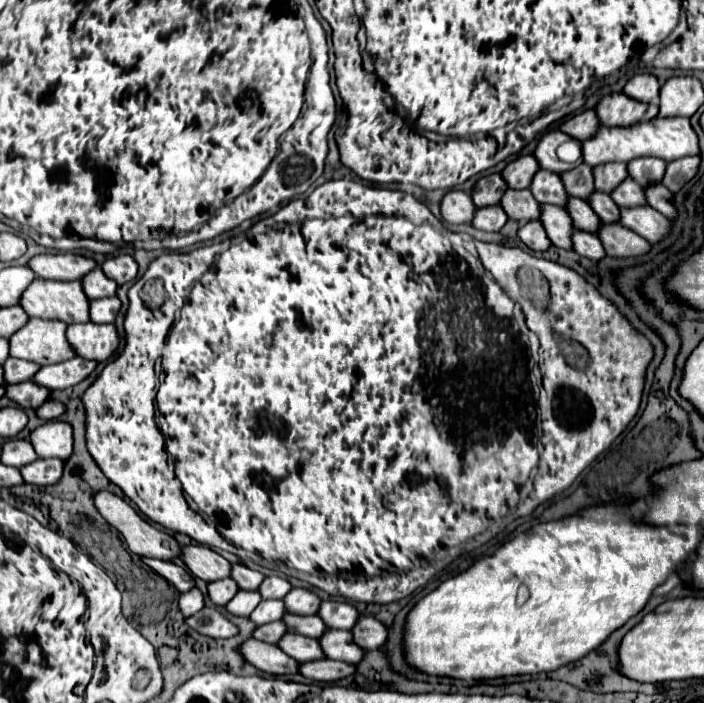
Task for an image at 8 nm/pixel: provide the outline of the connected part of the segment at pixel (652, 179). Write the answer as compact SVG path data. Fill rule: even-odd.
M643 157L643 159L631 161L631 163L627 165L629 177L635 179L641 187L661 183L661 181L663 181L665 167L667 167L667 163L665 163L665 161L659 161L659 159L655 159L655 157Z

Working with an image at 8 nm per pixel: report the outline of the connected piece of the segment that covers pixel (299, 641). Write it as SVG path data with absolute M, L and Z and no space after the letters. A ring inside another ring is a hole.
M287 633L281 641L279 647L291 655L293 659L301 661L319 661L319 657L323 657L323 649L319 649L319 641L311 639L311 637L303 637L297 633Z

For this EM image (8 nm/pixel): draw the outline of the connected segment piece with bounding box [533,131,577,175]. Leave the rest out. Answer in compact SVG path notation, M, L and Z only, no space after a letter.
M547 131L547 133L539 139L537 149L535 149L533 155L535 155L535 159L539 161L541 169L547 169L547 171L553 171L553 173L561 175L561 173L577 167L577 163L563 163L563 161L559 161L557 155L555 155L555 149L557 149L561 143L569 141L569 139L571 139L571 137L565 135L563 131Z

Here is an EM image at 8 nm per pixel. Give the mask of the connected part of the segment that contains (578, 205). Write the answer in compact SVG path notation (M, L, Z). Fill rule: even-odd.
M569 197L567 211L569 211L569 215L571 215L571 219L573 219L573 225L575 225L577 229L597 235L601 221L599 221L599 217L595 217L595 211L587 205L587 201L577 199L577 197Z

